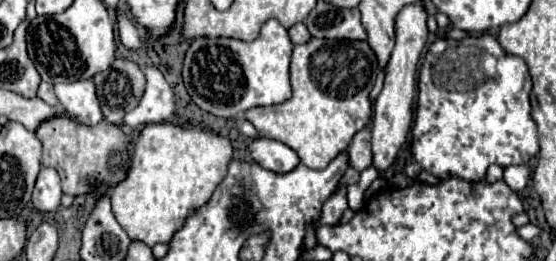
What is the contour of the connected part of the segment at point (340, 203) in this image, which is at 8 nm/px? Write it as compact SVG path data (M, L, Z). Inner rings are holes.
M339 186L331 198L323 204L323 214L321 214L321 224L329 224L335 226L341 218L341 214L347 210L347 186Z

